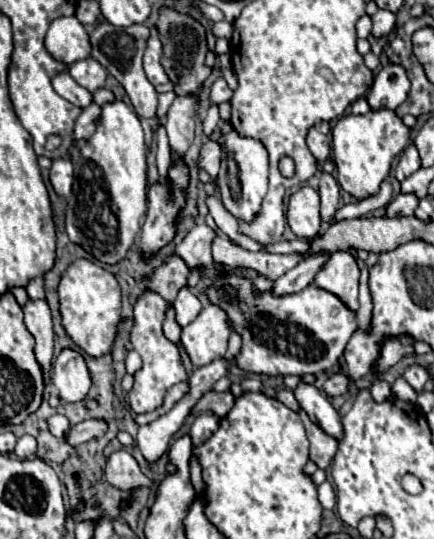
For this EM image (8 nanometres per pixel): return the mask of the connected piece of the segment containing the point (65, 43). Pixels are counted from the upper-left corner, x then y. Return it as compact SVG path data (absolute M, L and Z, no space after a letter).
M76 16L56 18L46 32L44 44L46 44L46 50L50 52L50 56L66 66L90 56L88 32L78 22Z

